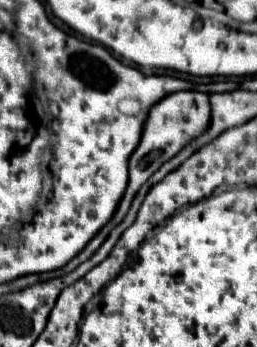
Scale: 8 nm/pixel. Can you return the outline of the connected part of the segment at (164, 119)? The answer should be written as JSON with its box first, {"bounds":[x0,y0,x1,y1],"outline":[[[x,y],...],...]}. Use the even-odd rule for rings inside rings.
{"bounds":[96,90,212,240],"outline":[[[188,90],[188,92],[174,92],[170,96],[166,96],[162,102],[158,102],[152,110],[150,110],[150,118],[146,122],[146,128],[144,128],[144,134],[142,134],[142,142],[140,146],[134,150],[132,158],[130,158],[130,182],[128,182],[128,190],[114,214],[114,218],[96,234],[98,240],[100,236],[108,236],[110,230],[120,224],[124,220],[124,216],[128,214],[130,210],[130,204],[132,204],[132,198],[136,196],[136,192],[140,190],[140,186],[166,162],[170,160],[172,156],[176,156],[192,138],[204,134],[210,126],[210,112],[212,112],[212,106],[210,106],[210,94],[206,92],[194,92],[194,90]]]}

